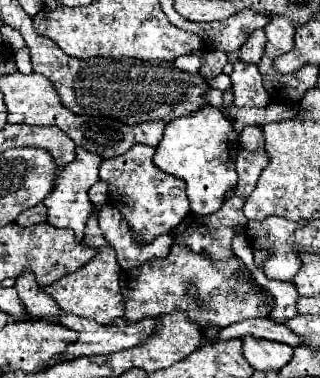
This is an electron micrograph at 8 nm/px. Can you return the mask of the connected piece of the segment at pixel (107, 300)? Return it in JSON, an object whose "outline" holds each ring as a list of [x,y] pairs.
{"outline":[[[96,216],[88,220],[88,232],[84,232],[84,244],[92,244],[96,248],[96,256],[84,268],[70,272],[68,276],[62,276],[56,280],[56,284],[50,284],[48,288],[42,288],[64,312],[72,312],[76,316],[100,322],[100,324],[110,324],[114,318],[124,316],[124,304],[120,296],[120,266],[116,262],[116,254],[112,252],[110,244],[104,240]]]}

